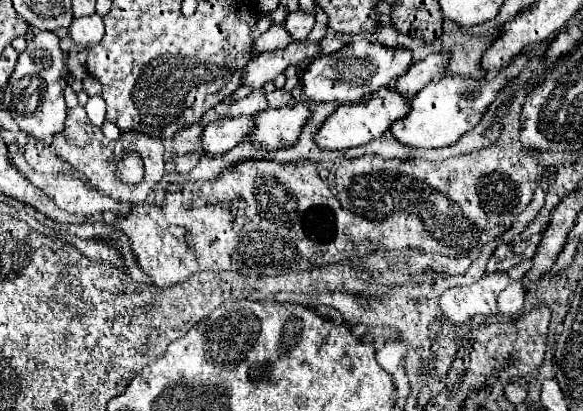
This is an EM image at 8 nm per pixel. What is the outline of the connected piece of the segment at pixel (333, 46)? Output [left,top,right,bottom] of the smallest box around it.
[319,38,345,55]

